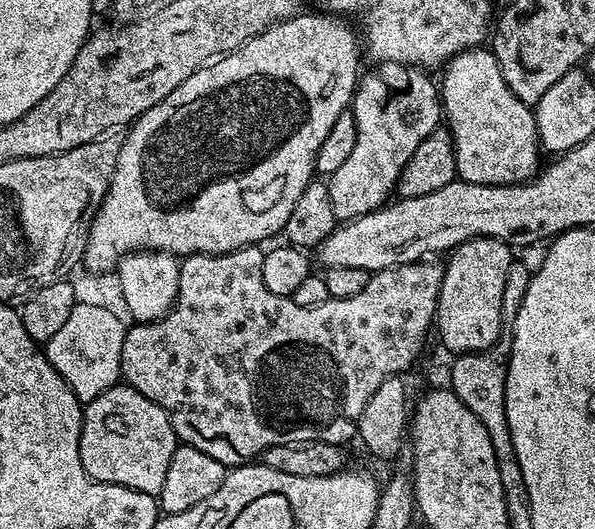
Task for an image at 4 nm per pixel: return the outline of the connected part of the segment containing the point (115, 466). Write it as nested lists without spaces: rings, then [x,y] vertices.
[[[127,385],[106,389],[83,408],[80,430],[80,460],[86,473],[99,483],[113,483],[159,496],[166,482],[170,457],[178,446],[176,430],[161,407]]]

